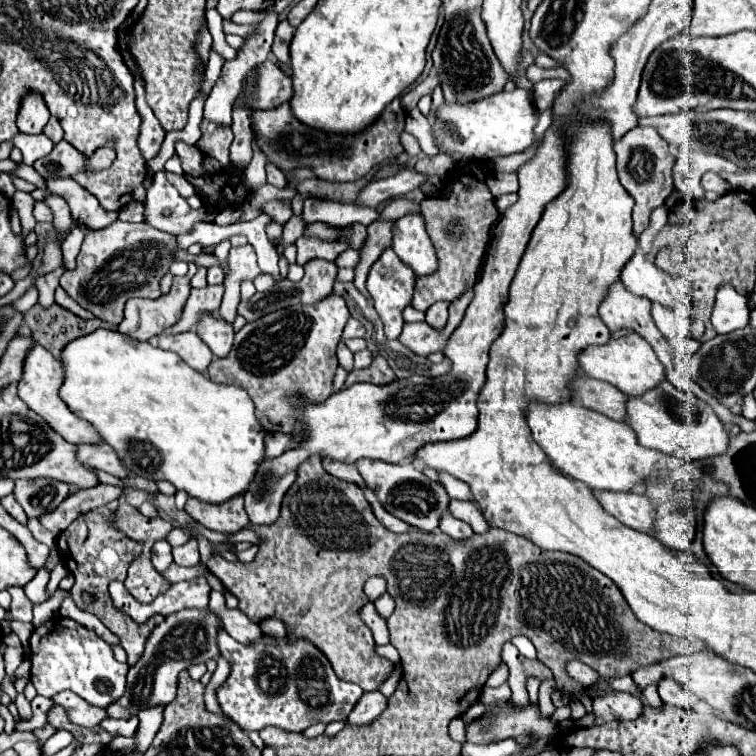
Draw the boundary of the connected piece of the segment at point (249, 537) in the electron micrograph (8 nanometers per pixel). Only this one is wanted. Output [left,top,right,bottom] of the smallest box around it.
[227,528,260,546]

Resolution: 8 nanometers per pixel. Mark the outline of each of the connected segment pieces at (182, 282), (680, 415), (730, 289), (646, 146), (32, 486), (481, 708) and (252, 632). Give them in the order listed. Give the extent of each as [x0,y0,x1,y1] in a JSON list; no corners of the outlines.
[[118,263,198,340],[626,380,728,460],[712,282,748,334],[614,126,676,238],[14,478,70,518],[462,702,486,723],[210,590,260,642]]

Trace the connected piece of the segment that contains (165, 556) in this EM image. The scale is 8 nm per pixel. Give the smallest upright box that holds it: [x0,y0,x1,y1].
[152,540,172,572]

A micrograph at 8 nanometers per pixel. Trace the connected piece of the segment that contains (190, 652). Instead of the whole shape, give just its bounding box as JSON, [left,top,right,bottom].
[106,610,220,720]

